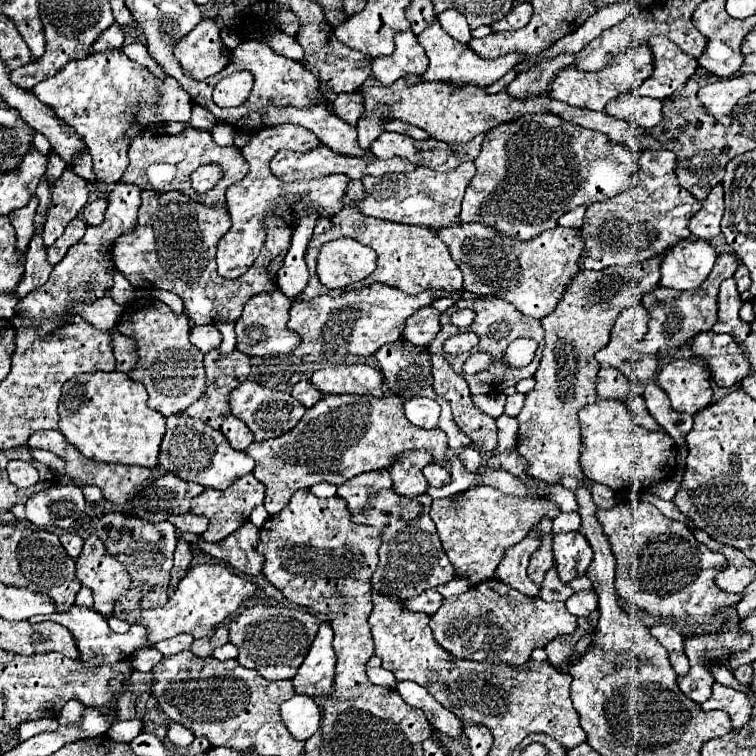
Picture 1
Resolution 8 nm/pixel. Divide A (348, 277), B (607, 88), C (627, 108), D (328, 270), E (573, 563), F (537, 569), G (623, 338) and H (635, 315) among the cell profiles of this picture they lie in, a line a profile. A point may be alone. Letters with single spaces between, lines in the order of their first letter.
A D
B
C
E
F
G H

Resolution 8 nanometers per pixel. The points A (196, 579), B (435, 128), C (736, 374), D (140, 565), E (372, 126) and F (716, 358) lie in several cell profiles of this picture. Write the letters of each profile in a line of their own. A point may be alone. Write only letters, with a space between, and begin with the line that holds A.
A
B E
C F
D

